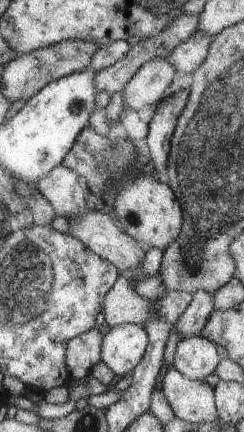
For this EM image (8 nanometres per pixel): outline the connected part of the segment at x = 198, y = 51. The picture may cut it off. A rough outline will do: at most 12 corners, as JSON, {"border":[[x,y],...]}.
{"border":[[197,31],[169,55],[174,68],[194,73],[213,39]]}

